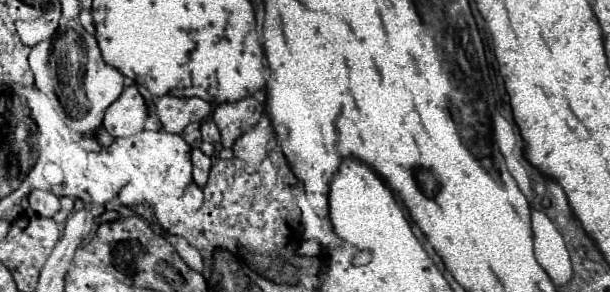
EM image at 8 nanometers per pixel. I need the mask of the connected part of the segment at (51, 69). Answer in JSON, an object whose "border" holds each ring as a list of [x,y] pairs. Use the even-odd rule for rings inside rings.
{"border":[[[65,22],[59,26],[53,38],[33,46],[29,54],[29,66],[35,74],[35,86],[39,90],[51,90],[69,116],[67,126],[83,134],[91,134],[103,122],[105,110],[125,88],[125,76],[119,70],[113,70],[113,66],[101,58],[97,38],[89,34],[79,22]]]}

